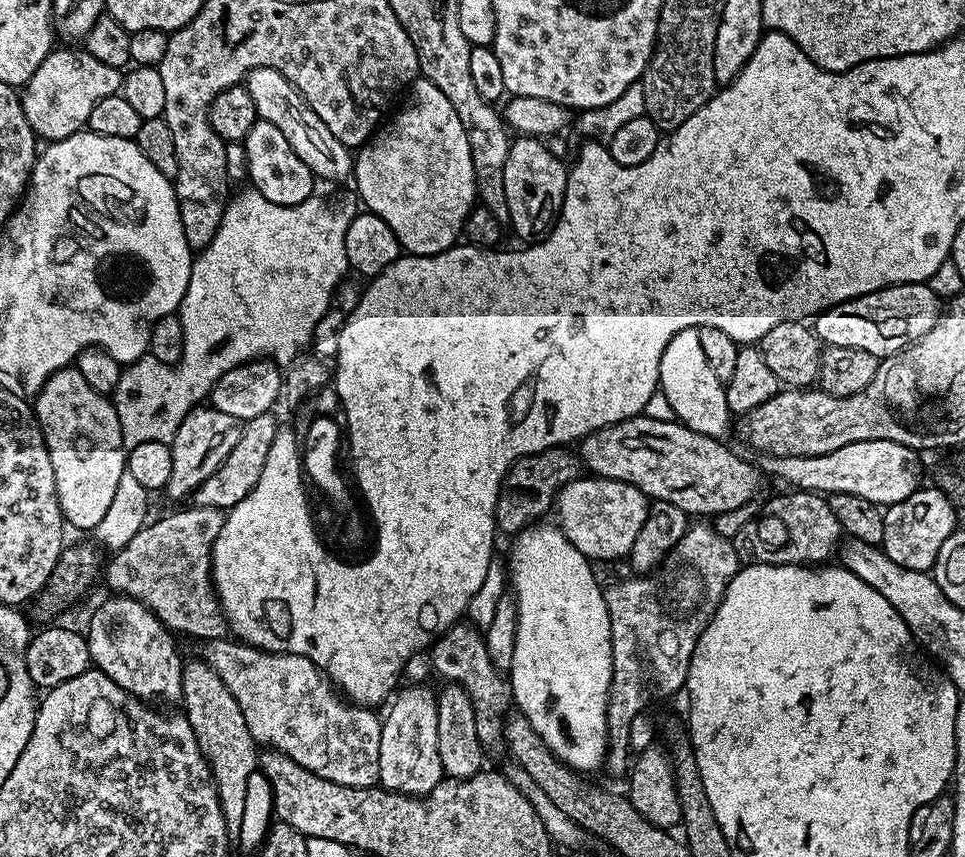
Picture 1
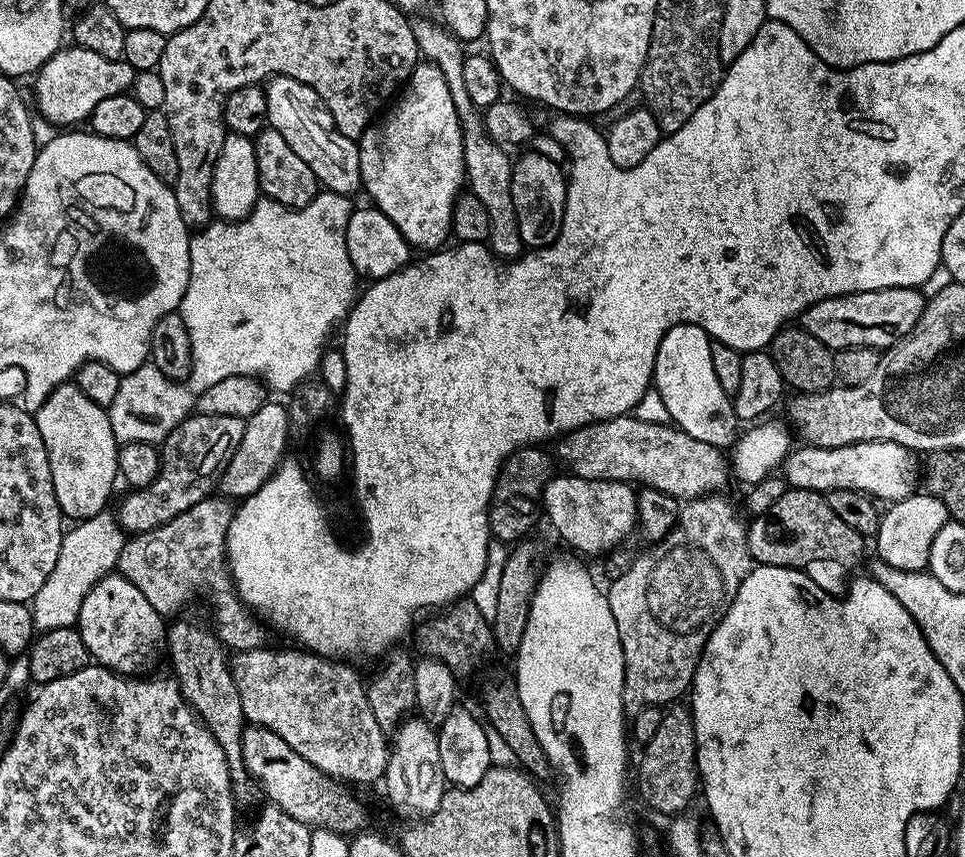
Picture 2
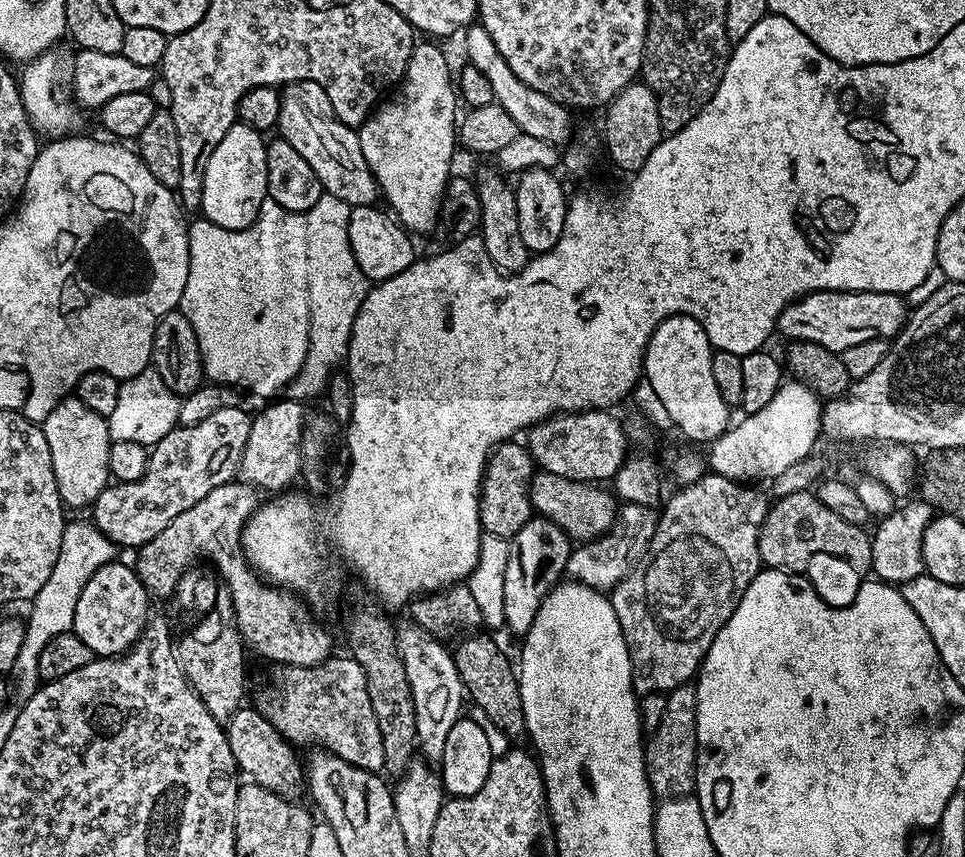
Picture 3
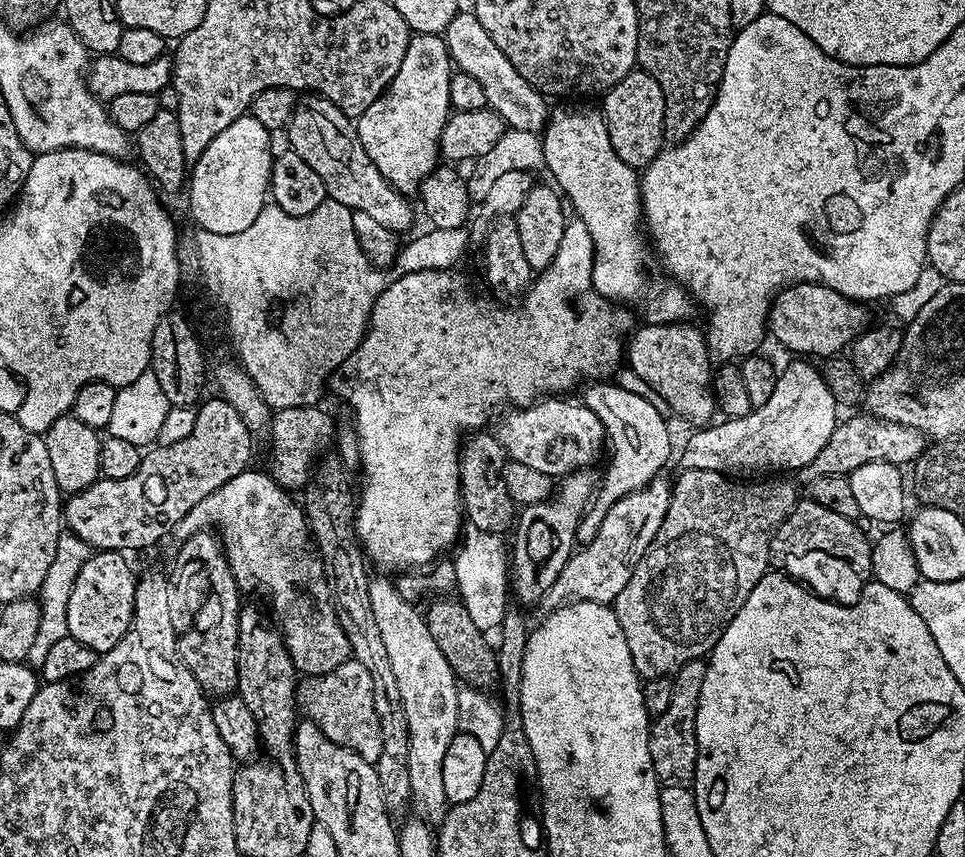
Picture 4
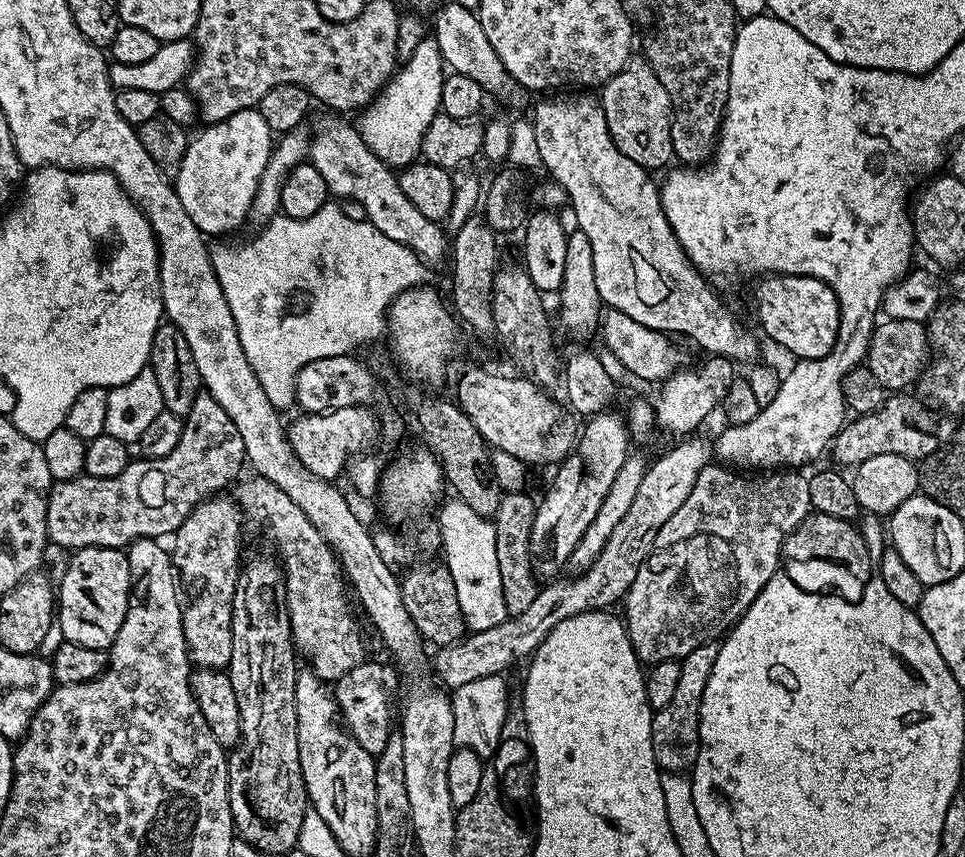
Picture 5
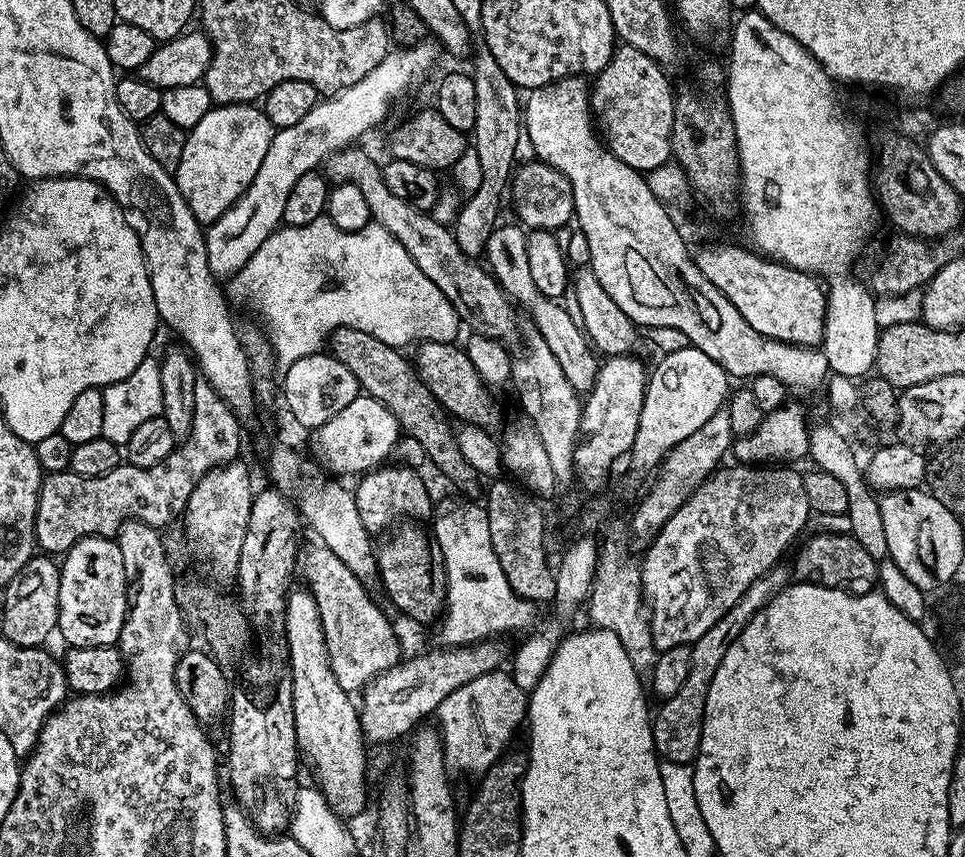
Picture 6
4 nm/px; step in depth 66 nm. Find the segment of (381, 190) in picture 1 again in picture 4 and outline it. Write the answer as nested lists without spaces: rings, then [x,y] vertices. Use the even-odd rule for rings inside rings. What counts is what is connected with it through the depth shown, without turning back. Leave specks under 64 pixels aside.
[[[415,33],[406,46],[406,58],[398,66],[398,74],[388,84],[388,88],[361,116],[355,117],[356,133],[362,142],[362,150],[370,154],[370,162],[378,166],[378,174],[390,182],[401,194],[411,197],[419,193],[420,184],[438,167],[441,159],[440,139],[442,126],[446,126],[448,117],[453,111],[450,102],[450,78],[454,71],[452,57],[448,55],[448,42],[443,35]]]

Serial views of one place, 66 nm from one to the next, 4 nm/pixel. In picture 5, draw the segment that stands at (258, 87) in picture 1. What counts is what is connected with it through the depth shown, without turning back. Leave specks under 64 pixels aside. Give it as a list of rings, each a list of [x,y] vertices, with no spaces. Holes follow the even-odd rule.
[[[336,118],[324,124],[310,140],[310,162],[322,174],[329,193],[341,201],[353,200],[364,207],[363,215],[378,231],[394,242],[406,246],[429,265],[436,264],[450,252],[450,236],[437,221],[426,218],[402,194],[399,175],[384,164],[362,142],[359,127]]]

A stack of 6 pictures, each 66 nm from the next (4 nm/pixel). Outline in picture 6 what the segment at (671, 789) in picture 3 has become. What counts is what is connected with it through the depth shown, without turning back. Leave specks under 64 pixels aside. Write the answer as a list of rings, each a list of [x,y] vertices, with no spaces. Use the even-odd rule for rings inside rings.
[[[784,566],[771,568],[769,572],[762,574],[752,583],[750,590],[746,590],[746,594],[742,594],[742,598],[738,598],[738,602],[734,606],[730,606],[730,610],[722,619],[714,622],[714,626],[710,626],[710,630],[706,630],[706,634],[702,634],[702,638],[698,638],[698,642],[691,645],[690,675],[687,676],[685,684],[679,688],[678,694],[674,694],[674,698],[663,701],[659,705],[661,708],[657,712],[655,709],[652,716],[652,737],[654,738],[656,755],[660,760],[669,760],[679,764],[692,764],[695,761],[700,749],[700,739],[702,738],[706,694],[710,694],[710,682],[714,682],[714,673],[717,672],[718,666],[722,666],[722,658],[726,658],[726,650],[730,650],[730,646],[738,638],[738,634],[742,634],[744,627],[754,618],[754,614],[761,612],[783,588],[788,587],[789,583],[790,577],[788,577],[788,572],[784,569]]]

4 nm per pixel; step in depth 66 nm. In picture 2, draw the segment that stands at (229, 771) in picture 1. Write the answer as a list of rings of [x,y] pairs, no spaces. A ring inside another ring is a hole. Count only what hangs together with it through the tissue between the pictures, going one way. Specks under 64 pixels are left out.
[[[176,624],[173,628],[171,625],[166,632],[166,652],[168,648],[172,668],[176,671],[174,679],[180,686],[184,701],[196,711],[210,734],[214,734],[218,746],[222,746],[222,754],[226,754],[233,796],[237,801],[244,802],[254,784],[242,760],[242,734],[246,727],[242,698],[238,694],[238,686],[234,686],[229,653],[215,631],[205,628],[196,624]]]

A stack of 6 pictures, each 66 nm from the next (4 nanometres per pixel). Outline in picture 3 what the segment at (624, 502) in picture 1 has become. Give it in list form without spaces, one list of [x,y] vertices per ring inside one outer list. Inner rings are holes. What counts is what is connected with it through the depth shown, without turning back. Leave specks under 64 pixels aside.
[[[543,470],[533,475],[528,483],[528,497],[533,509],[546,520],[553,520],[556,525],[576,542],[596,540],[599,536],[612,529],[616,520],[618,500],[611,491],[604,486],[597,486],[592,482],[562,478],[558,474],[550,474]]]

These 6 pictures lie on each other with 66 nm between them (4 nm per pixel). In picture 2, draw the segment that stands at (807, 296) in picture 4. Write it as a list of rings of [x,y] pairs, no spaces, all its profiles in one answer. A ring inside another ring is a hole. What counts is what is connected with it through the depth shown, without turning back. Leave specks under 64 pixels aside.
[[[871,288],[869,292],[851,292],[849,296],[835,296],[834,298],[826,298],[822,302],[818,302],[814,306],[810,306],[804,311],[802,317],[802,328],[818,338],[818,340],[825,344],[831,350],[839,350],[842,348],[874,348],[883,350],[892,347],[898,343],[903,336],[909,336],[914,330],[914,326],[919,322],[921,314],[924,312],[924,305],[926,297],[920,288]]]

